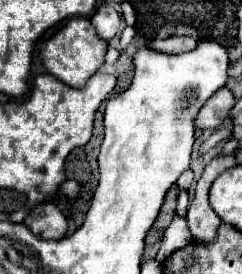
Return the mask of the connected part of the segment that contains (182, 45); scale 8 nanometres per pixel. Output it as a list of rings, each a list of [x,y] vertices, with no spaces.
[[[167,37],[167,39],[153,39],[149,41],[149,49],[161,53],[185,53],[195,49],[197,39],[193,37]]]

